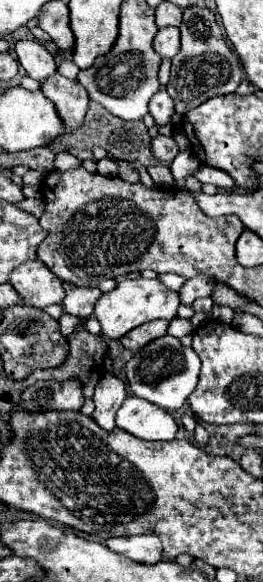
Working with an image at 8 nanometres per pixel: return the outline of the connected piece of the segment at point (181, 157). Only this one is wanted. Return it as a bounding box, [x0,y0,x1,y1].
[170,150,200,180]

